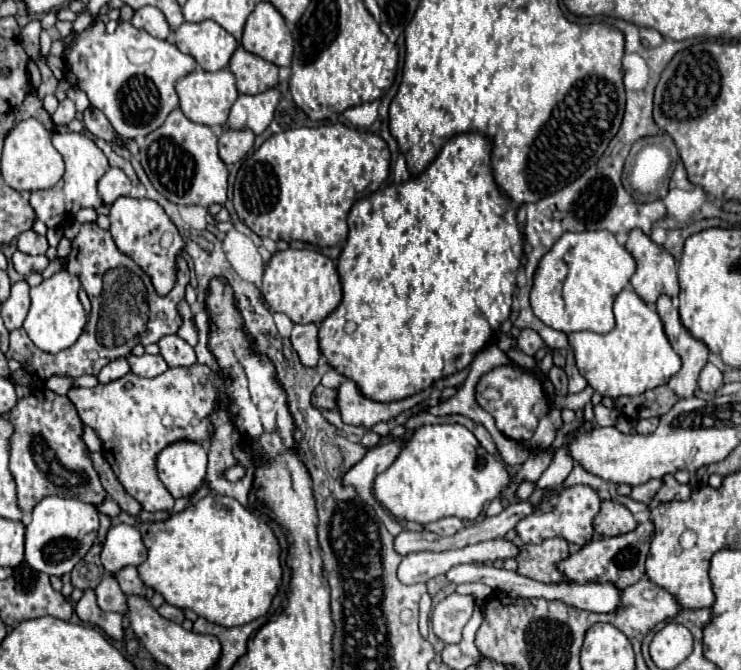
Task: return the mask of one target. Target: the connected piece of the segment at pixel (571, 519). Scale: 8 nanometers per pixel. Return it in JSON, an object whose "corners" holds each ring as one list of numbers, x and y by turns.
{"corners":[[576,485,576,487,570,487,570,489,564,489,560,495,546,493,542,503,548,503,548,499,556,499,556,503,552,503,552,507,540,507,540,511,536,511,536,515,530,515,528,519,522,519,514,527,520,541,538,545,538,543,542,543,544,539,550,539,550,537,564,537,570,543,586,545,594,537,592,519,600,511,598,493,594,489,590,489,590,487,586,487,586,485]]}

